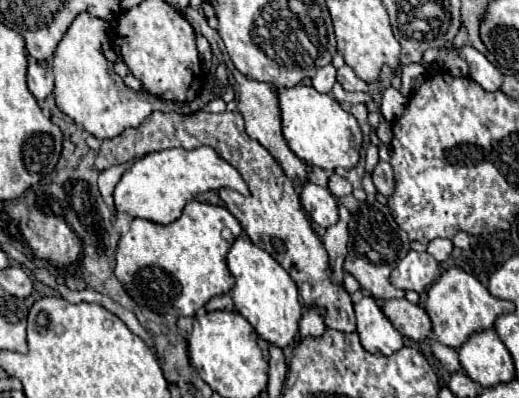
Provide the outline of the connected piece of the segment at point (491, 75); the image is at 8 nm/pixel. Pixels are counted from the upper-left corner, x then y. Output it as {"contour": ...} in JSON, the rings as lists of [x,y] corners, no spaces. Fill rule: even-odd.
{"contour":[[[465,46],[463,48],[463,58],[467,60],[469,64],[469,76],[481,84],[485,90],[493,92],[493,90],[499,90],[501,88],[501,82],[503,82],[503,74],[485,58],[485,54],[481,54],[479,50],[475,50],[473,46]]]}

